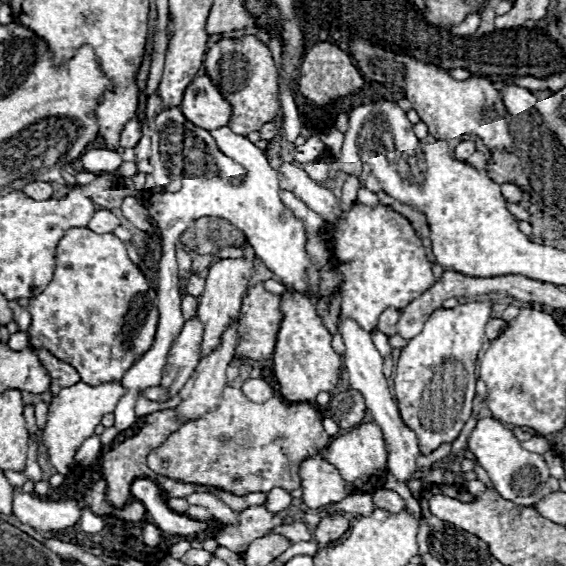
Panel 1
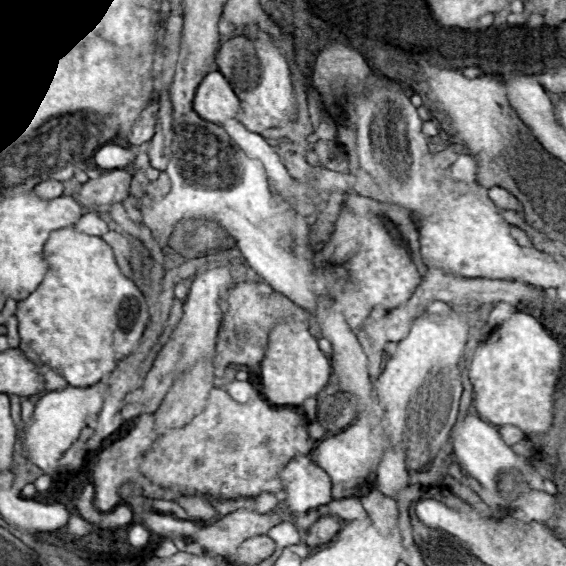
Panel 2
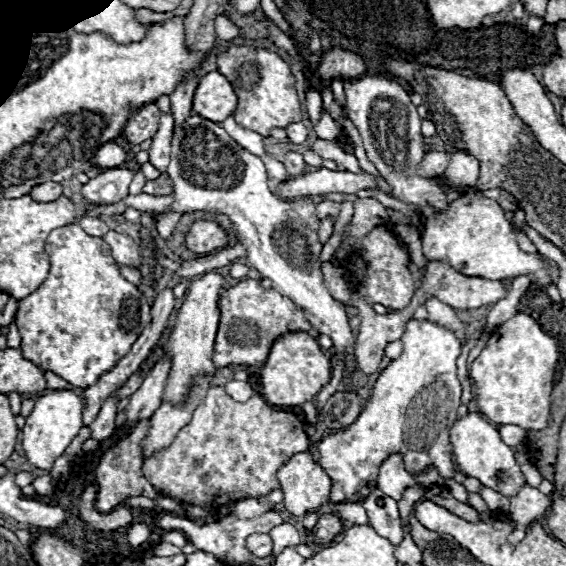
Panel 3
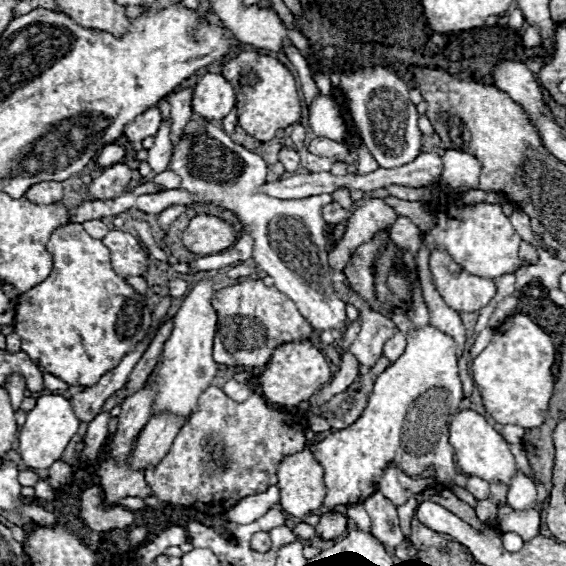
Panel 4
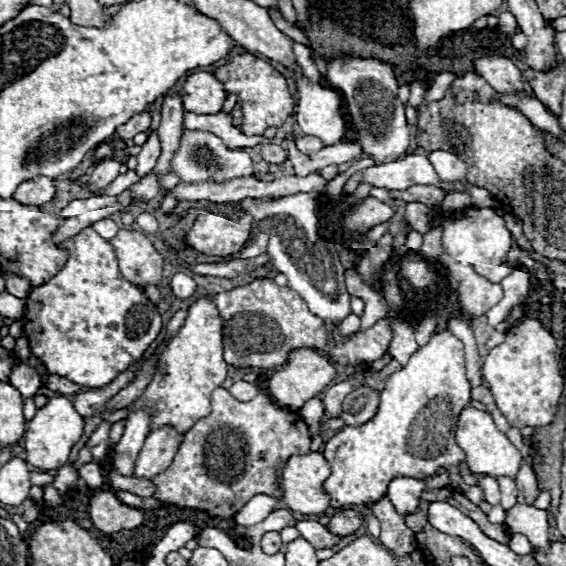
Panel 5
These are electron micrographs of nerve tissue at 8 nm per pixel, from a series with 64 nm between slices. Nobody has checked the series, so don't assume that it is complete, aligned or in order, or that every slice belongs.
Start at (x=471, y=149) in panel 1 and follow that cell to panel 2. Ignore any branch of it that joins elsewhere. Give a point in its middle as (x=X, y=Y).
(x=446, y=159)

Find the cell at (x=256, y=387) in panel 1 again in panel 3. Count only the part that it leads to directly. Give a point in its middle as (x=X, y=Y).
(x=241, y=391)

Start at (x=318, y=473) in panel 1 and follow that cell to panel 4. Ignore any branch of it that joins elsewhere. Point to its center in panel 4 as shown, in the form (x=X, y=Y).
(x=301, y=480)

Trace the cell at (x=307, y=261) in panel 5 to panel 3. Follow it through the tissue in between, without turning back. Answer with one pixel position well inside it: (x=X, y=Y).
(x=210, y=173)

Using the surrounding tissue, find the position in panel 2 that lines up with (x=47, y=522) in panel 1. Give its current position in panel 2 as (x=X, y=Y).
(x=34, y=525)

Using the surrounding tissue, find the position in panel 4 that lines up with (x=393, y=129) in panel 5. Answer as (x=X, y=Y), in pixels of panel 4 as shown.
(x=402, y=130)

